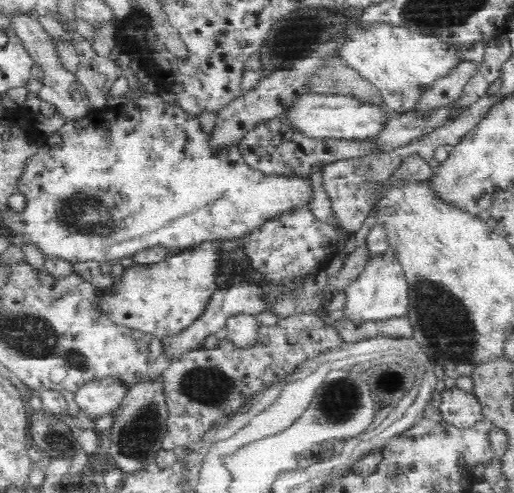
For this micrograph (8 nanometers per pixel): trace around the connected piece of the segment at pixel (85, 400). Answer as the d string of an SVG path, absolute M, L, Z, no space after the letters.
M107 377L85 383L79 390L76 390L74 394L77 408L83 411L89 419L96 421L102 416L115 414L116 410L120 407L126 392L125 385L123 385L121 381L115 379L115 377Z

